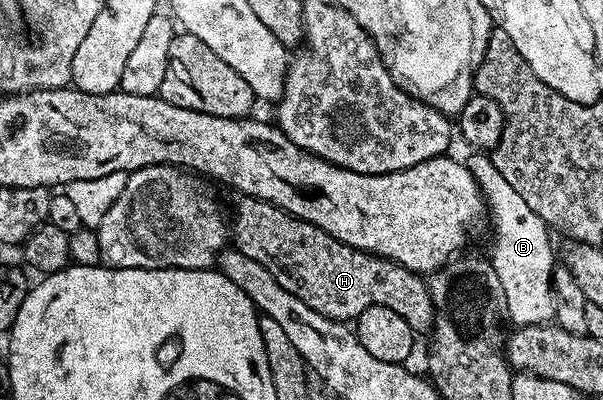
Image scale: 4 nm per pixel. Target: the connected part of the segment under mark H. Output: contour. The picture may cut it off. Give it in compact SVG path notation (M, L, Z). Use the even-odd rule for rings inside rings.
M240 195L235 204L235 221L229 224L229 232L233 237L233 247L246 258L261 263L270 274L290 294L305 302L317 314L330 320L340 322L355 322L367 307L387 306L405 318L415 334L427 334L435 326L435 303L431 300L431 289L428 281L418 272L410 272L392 260L383 256L374 256L371 252L362 252L313 226L309 222L299 220L282 212L264 200L256 200L253 196Z

